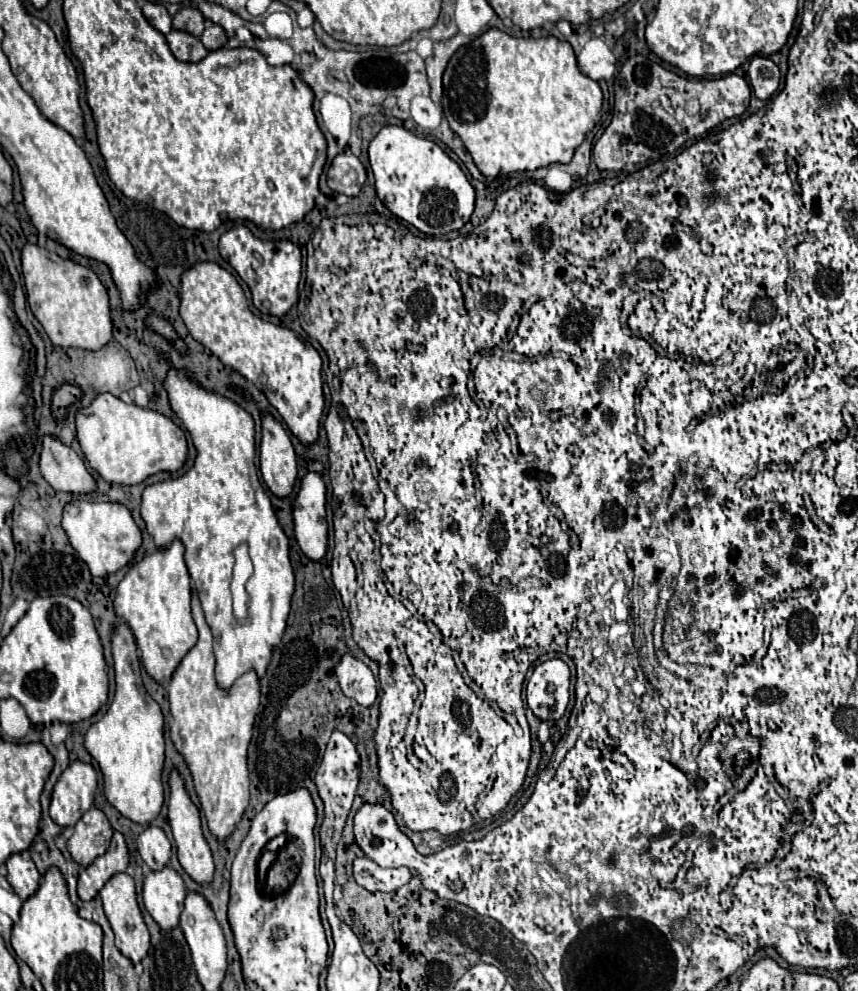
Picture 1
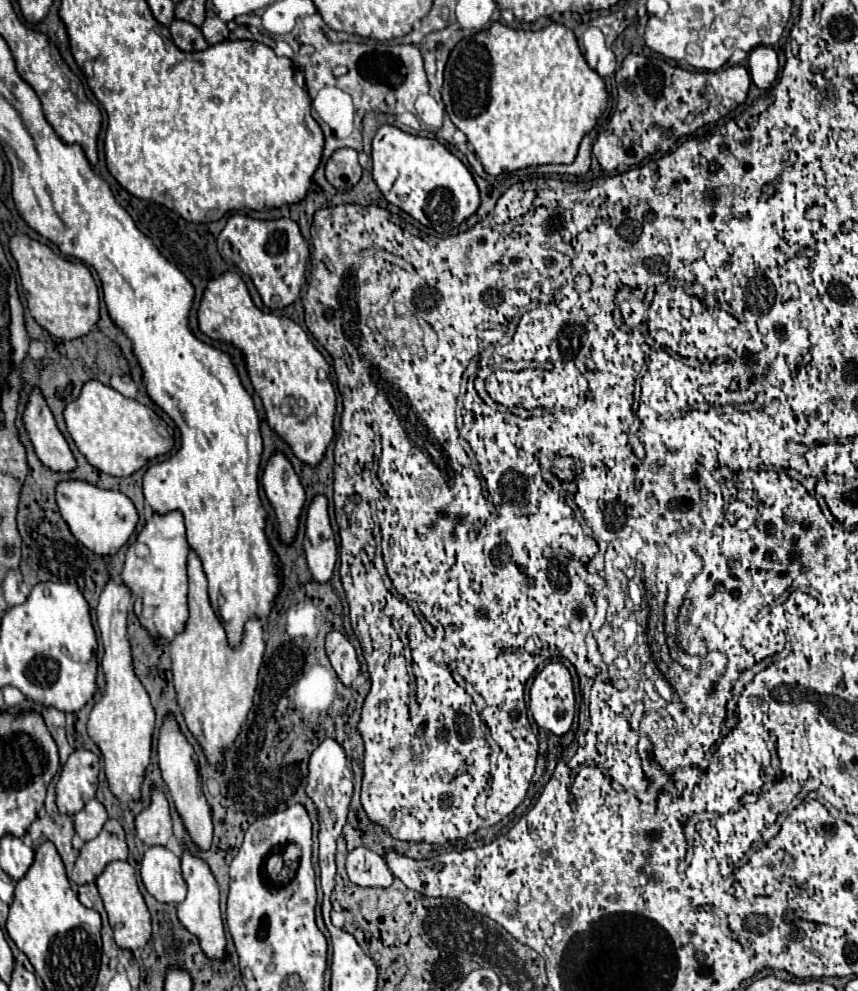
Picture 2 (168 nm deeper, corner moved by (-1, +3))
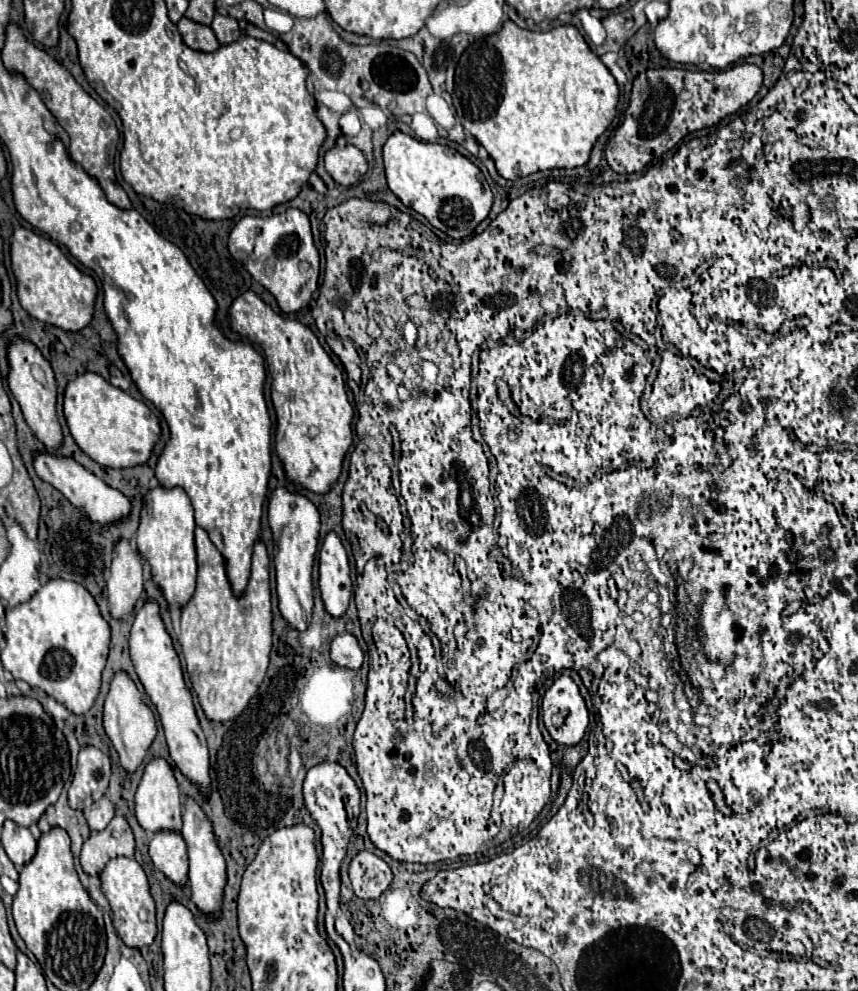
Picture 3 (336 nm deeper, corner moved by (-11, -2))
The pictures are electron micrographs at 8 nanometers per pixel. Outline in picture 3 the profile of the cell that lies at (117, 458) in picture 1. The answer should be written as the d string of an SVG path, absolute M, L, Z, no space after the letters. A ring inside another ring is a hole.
M84 373L68 383L64 393L64 417L78 447L98 465L110 469L144 465L162 435L158 417L142 401L110 385L96 373Z

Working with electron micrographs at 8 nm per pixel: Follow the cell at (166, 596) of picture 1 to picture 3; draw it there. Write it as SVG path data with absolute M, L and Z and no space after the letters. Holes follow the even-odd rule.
M156 487L144 497L138 529L138 555L150 565L152 579L160 587L168 609L184 609L196 589L196 549L194 549L194 509L180 489Z

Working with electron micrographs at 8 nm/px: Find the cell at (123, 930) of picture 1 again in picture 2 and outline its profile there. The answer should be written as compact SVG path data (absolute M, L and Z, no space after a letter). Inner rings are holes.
M110 862L106 866L106 870L96 878L96 886L98 892L102 896L110 926L114 930L114 940L120 948L128 948L128 950L138 950L144 948L146 942L150 940L152 928L150 928L150 912L144 904L144 898L138 890L136 884L136 872L128 862Z

